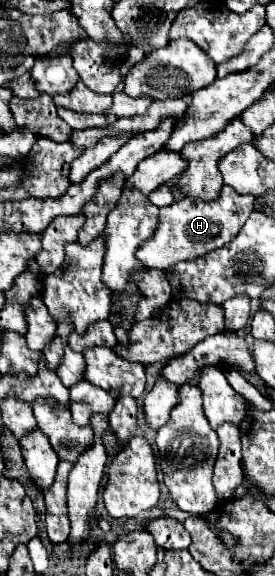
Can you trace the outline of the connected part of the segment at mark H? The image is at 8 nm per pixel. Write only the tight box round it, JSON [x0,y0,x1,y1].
[135,185,255,271]

